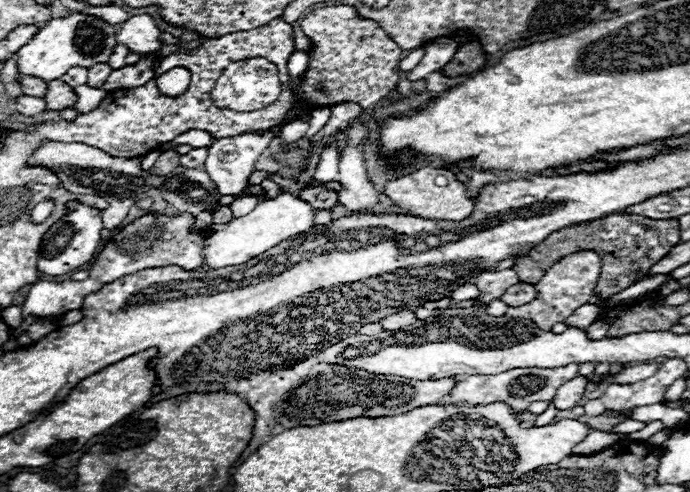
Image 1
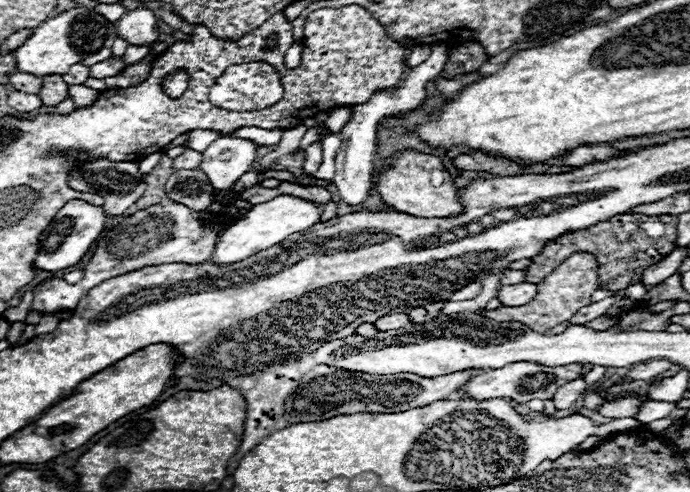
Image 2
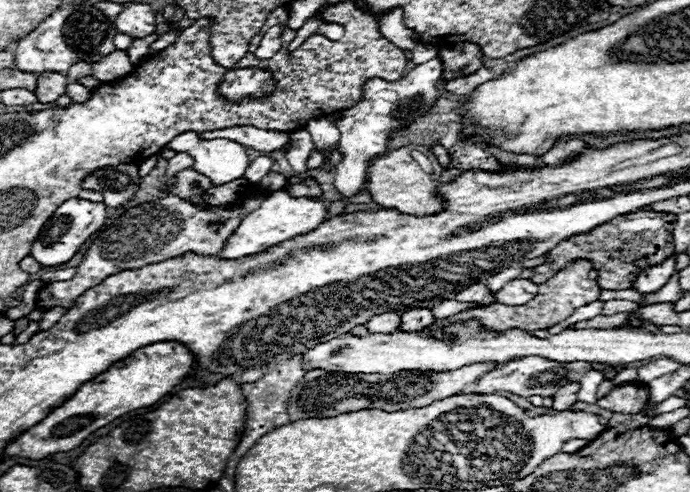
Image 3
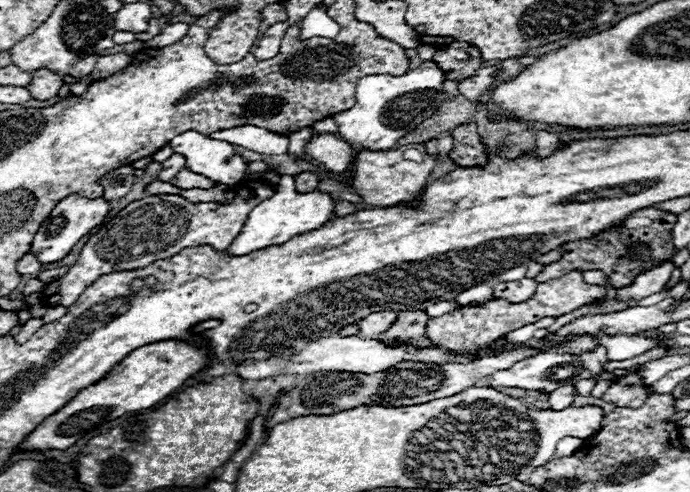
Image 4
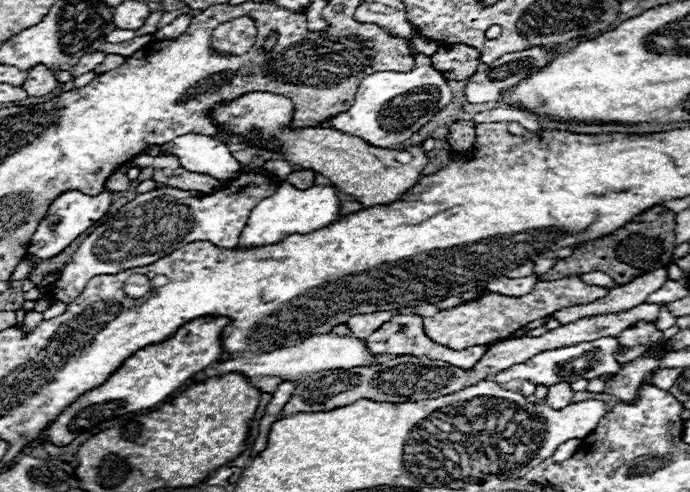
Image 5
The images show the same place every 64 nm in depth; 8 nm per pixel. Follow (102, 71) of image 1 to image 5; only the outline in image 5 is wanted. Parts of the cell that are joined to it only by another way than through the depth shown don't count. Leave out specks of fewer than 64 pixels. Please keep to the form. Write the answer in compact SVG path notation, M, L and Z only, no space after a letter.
M108 54L108 56L104 58L104 62L96 66L96 74L104 74L104 72L108 72L108 70L112 70L112 68L118 68L118 66L124 64L124 60L126 60L126 58L120 56L120 54Z

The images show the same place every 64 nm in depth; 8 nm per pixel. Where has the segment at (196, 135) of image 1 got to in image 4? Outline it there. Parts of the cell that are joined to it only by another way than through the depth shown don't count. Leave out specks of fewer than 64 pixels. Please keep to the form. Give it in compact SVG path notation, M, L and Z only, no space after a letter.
M238 126L238 128L228 128L214 132L212 138L228 140L230 144L238 144L262 154L286 154L288 152L288 138L284 134L270 132L260 126Z

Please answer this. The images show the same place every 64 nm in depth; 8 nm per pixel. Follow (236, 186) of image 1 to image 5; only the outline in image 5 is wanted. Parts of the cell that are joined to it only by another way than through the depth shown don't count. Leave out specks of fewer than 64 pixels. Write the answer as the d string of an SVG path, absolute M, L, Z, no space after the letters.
M184 134L166 142L164 146L150 146L142 154L162 156L170 154L180 160L180 166L192 172L204 172L220 182L228 182L240 172L240 162L230 154L228 146L214 136Z

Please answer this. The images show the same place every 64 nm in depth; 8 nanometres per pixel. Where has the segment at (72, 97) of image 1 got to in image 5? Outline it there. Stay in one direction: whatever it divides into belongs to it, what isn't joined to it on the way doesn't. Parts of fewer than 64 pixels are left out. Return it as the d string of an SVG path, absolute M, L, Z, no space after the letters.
M32 66L32 70L28 70L28 78L24 80L24 90L28 96L44 96L50 90L56 88L56 76L52 74L52 70L48 70L46 66Z

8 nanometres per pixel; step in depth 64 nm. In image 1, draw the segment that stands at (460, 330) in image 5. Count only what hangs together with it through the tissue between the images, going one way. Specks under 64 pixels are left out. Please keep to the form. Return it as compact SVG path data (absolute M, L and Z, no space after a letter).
M590 250L574 252L566 258L562 258L560 262L556 262L556 266L552 266L548 270L548 274L536 284L538 296L532 302L528 302L520 308L508 308L504 316L532 318L532 322L536 322L536 326L540 326L540 330L550 330L556 322L564 322L570 314L574 314L576 308L588 304L590 296L594 294L598 276L600 276L600 256Z

